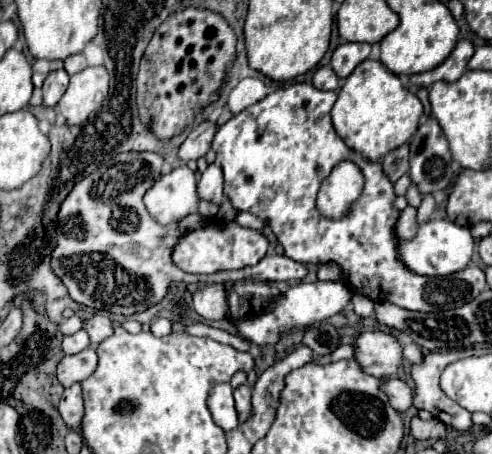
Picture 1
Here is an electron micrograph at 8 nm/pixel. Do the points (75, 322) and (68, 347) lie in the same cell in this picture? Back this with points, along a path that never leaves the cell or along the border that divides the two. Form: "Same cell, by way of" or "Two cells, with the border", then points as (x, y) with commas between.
Two cells, with the border (63, 336), (73, 335), (74, 333), (77, 333), (78, 331), (80, 331), (80, 329), (83, 328)

